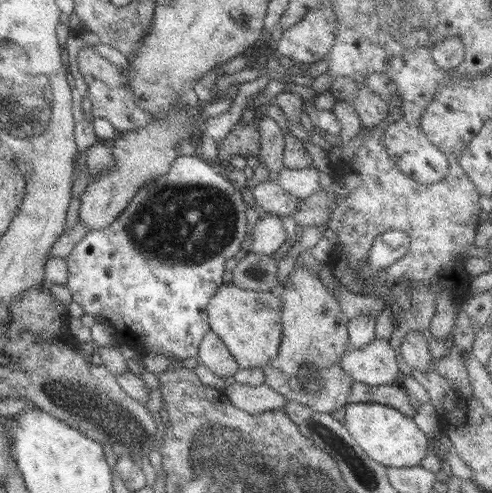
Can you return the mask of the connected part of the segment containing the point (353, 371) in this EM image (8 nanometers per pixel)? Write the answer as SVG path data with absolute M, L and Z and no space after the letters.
M376 338L362 348L350 346L341 356L341 367L356 382L370 386L397 383L398 361L387 339Z

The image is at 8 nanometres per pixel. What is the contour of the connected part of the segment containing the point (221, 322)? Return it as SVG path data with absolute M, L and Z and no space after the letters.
M223 283L211 296L206 309L210 329L228 347L239 368L263 368L278 356L283 326L283 302L277 291L252 291Z

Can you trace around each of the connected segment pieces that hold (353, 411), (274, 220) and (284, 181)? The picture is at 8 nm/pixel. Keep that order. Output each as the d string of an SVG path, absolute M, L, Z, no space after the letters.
M348 403L345 407L344 426L370 459L388 469L419 466L431 448L431 440L420 430L413 417L398 409L378 403Z
M266 213L255 224L250 240L250 251L274 256L276 251L284 245L287 234L281 217L277 214Z
M314 166L303 169L282 167L276 182L292 196L304 200L316 191L321 190L320 181L318 181L320 174L318 172Z

